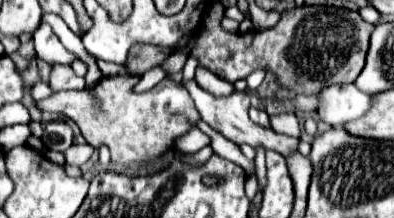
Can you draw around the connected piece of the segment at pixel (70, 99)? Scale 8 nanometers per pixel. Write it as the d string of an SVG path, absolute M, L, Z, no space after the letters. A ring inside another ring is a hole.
M104 78L94 88L94 92L54 92L50 98L38 100L34 104L44 112L62 114L74 120L90 146L100 148L102 144L106 144L110 148L112 160L154 160L156 156L172 150L174 138L194 128L200 114L182 84L164 78L152 90L136 94L132 92L132 86L136 82L138 78ZM94 96L100 98L102 108L94 108Z

